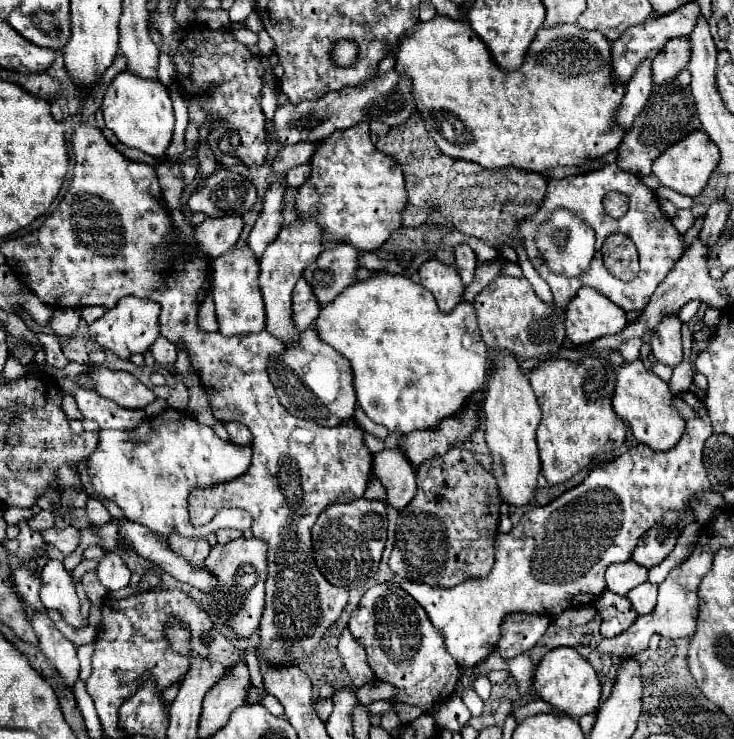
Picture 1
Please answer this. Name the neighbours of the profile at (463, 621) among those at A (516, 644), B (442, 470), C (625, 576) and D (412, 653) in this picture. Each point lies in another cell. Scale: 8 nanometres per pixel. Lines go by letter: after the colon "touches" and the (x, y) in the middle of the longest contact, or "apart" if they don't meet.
A: touches (516, 614)
B: touches (463, 581)
C: touches (608, 566)
D: touches (430, 622)

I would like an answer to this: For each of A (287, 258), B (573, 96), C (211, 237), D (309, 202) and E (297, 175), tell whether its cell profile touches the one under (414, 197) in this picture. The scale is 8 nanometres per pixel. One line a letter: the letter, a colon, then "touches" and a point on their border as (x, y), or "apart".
A: apart
B: touches (467, 159)
C: apart
D: touches (402, 175)
E: apart

